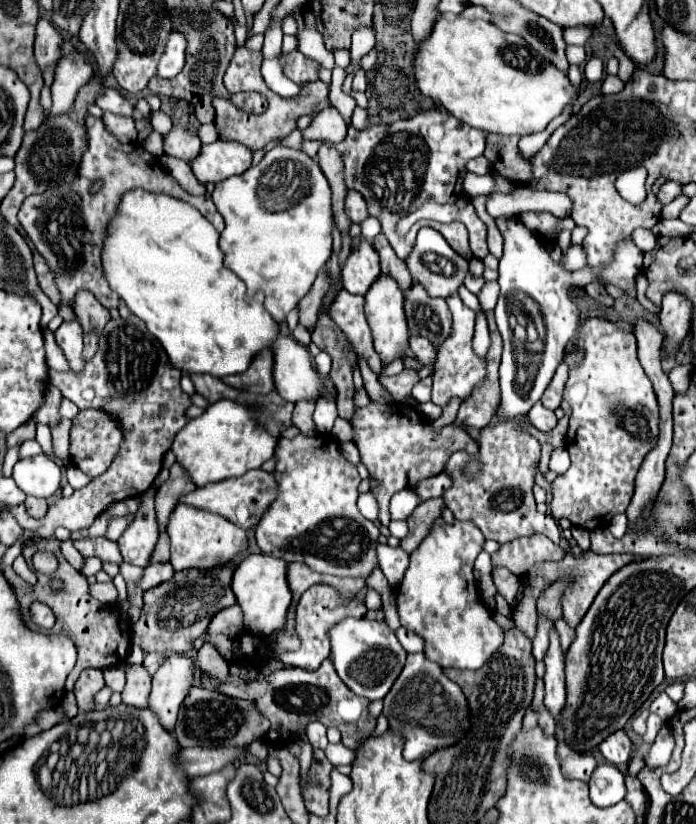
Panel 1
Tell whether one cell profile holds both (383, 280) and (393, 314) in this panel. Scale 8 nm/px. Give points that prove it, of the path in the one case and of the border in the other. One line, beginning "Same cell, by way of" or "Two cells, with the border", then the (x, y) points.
Same cell, by way of (390, 297)

